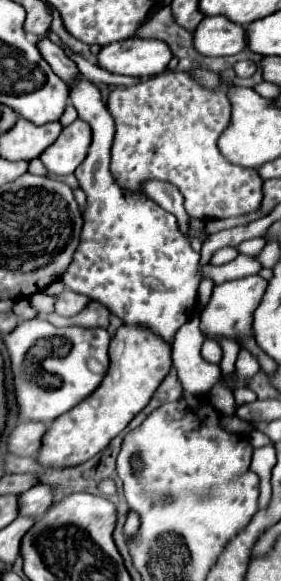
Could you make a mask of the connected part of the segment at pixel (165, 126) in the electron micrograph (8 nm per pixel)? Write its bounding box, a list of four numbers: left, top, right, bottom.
[108,71,262,219]

